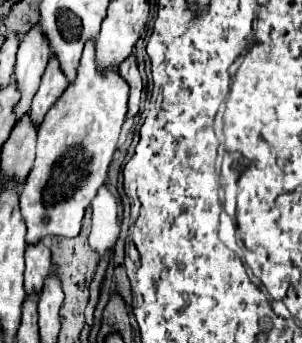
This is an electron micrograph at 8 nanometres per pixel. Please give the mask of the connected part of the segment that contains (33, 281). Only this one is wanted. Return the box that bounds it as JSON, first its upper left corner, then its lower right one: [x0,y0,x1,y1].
[24,242,50,296]

